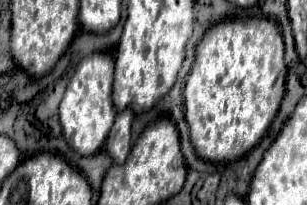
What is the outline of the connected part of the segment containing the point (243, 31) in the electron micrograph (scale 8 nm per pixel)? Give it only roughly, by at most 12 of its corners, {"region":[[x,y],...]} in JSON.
{"region":[[223,19],[195,45],[201,159],[259,143],[285,93],[281,31]]}

